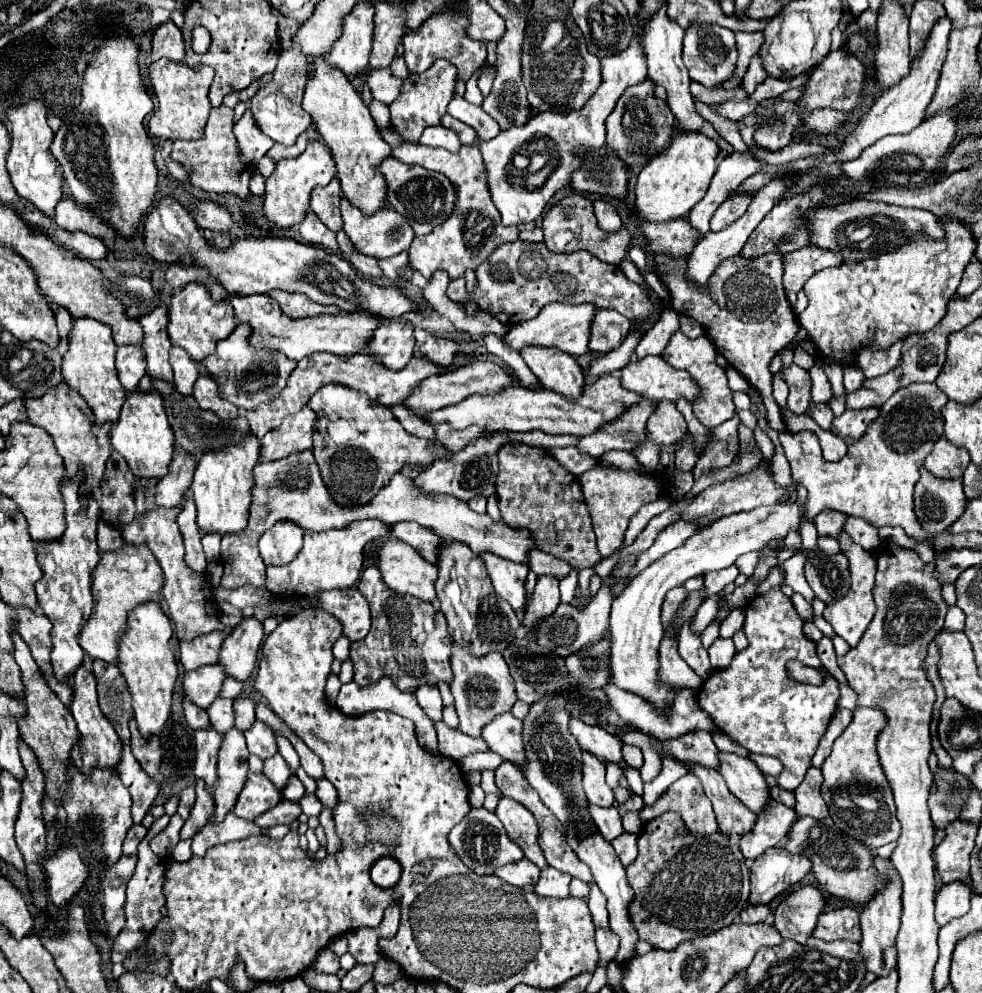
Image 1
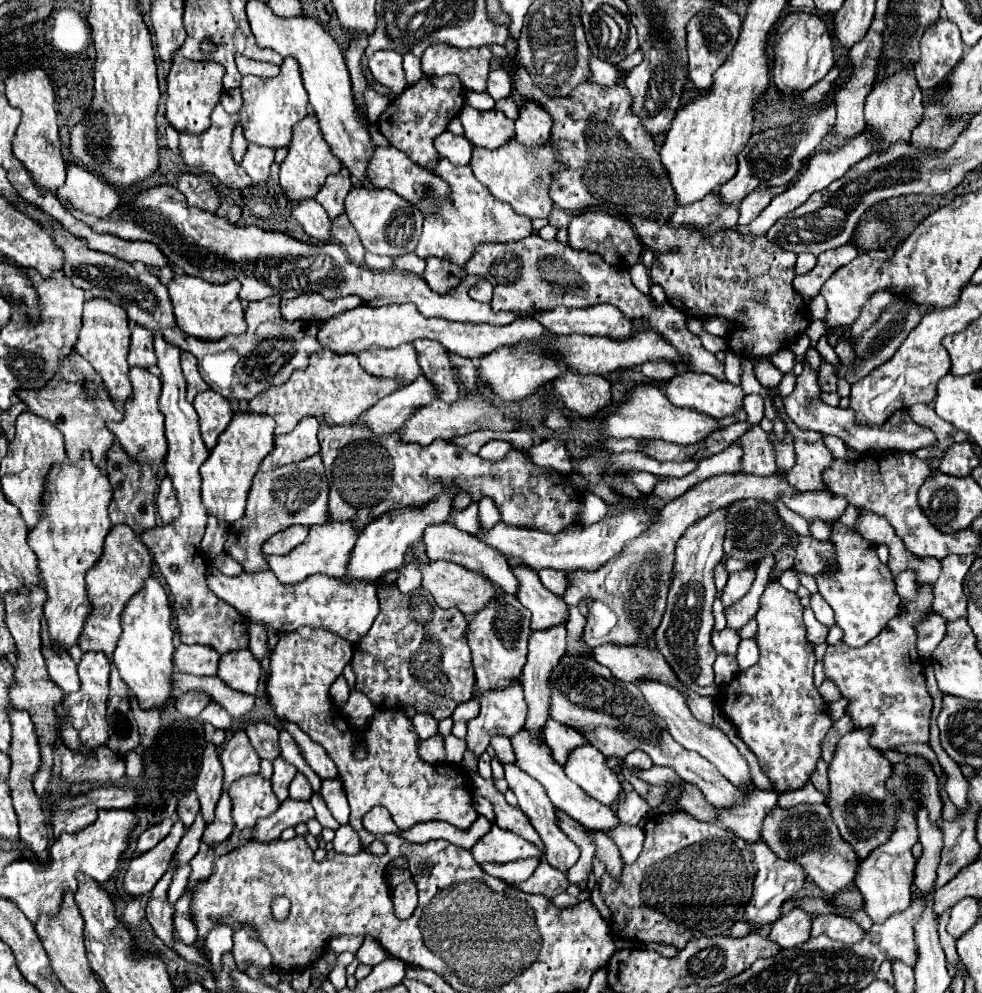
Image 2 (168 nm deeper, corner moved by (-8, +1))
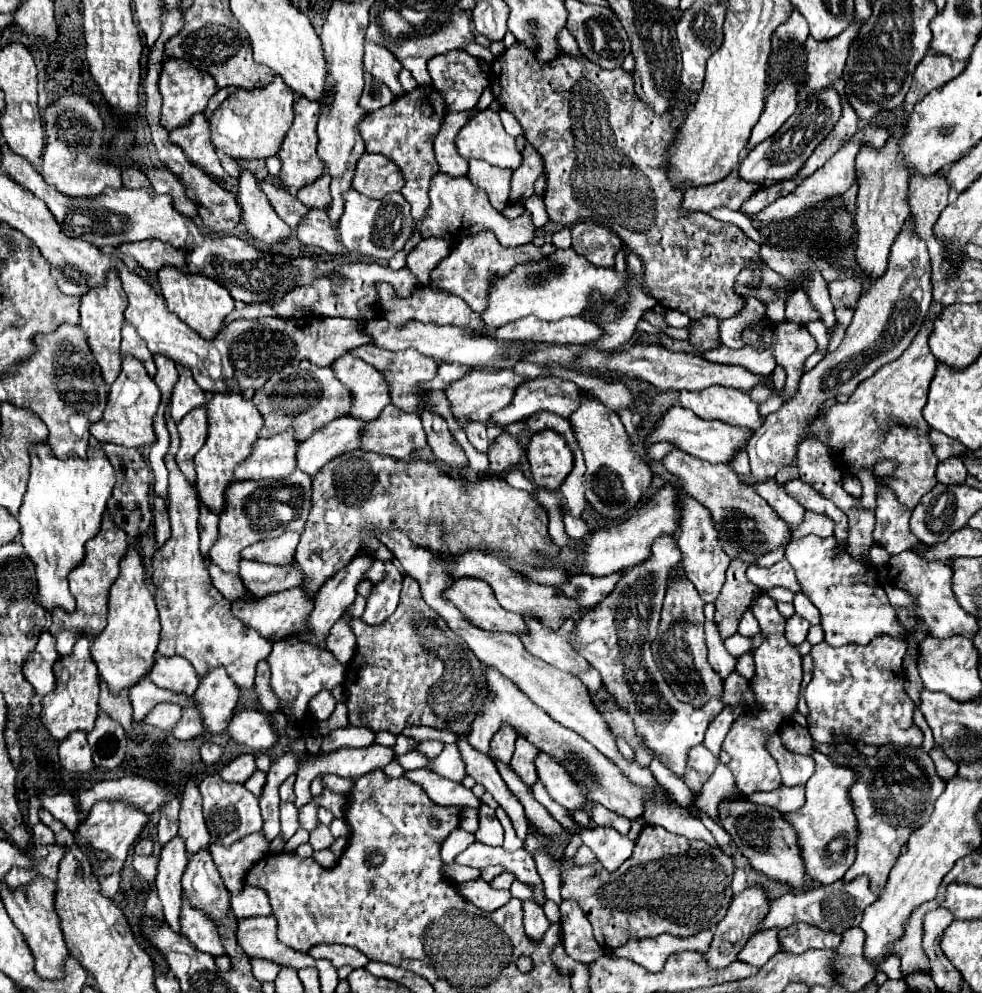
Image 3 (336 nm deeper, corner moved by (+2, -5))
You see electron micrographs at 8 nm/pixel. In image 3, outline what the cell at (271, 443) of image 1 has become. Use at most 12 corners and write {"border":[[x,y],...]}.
{"border":[[292,430],[258,440],[234,480],[280,480],[296,470]]}

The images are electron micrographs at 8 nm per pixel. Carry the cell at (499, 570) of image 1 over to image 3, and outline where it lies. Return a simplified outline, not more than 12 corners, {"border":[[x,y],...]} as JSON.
{"border":[[524,618],[520,640],[530,654],[572,674],[588,662],[568,640],[574,622],[560,630]]}

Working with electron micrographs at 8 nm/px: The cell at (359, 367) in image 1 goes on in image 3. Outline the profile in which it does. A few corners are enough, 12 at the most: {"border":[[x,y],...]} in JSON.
{"border":[[308,360],[274,372],[252,400],[260,438],[300,442],[346,416],[352,394]]}

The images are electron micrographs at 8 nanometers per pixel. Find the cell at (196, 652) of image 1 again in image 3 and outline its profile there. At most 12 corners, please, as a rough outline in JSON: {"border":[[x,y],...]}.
{"border":[[158,658],[160,688],[194,694],[200,678],[186,658]]}

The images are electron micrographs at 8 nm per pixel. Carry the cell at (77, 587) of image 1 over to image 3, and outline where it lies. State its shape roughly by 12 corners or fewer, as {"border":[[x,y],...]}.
{"border":[[30,450],[18,516],[36,604],[70,614],[68,574],[116,474],[102,450]]}

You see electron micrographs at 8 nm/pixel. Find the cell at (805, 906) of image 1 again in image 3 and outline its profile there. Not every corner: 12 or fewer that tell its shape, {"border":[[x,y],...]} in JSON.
{"border":[[778,930],[756,932],[738,958],[764,966],[780,952]]}

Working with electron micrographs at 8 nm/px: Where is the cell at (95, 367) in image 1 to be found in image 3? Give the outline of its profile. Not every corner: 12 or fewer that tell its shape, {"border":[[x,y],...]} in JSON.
{"border":[[116,272],[80,298],[80,328],[106,384],[120,374],[126,298]]}

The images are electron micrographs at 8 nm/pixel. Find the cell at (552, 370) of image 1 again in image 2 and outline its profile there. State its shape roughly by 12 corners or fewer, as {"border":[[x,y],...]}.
{"border":[[566,372],[552,382],[578,416],[594,418],[612,404],[604,376]]}

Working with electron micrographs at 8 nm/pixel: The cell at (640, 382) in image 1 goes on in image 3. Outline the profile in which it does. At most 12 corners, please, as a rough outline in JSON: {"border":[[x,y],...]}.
{"border":[[740,390],[678,392],[700,418],[760,428],[758,404]]}

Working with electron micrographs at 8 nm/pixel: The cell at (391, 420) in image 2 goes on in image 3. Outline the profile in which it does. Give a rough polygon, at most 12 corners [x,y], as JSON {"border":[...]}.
{"border":[[336,418],[298,446],[310,476],[338,454],[360,448],[362,418]]}

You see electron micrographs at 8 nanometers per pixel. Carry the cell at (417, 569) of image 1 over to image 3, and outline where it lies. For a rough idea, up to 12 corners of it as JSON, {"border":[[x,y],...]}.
{"border":[[452,578],[444,600],[490,632],[526,630],[488,584]]}

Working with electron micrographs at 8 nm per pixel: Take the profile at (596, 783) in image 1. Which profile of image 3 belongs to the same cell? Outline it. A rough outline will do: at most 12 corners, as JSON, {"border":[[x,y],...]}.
{"border":[[540,754],[536,770],[548,794],[570,812],[588,808],[580,784]]}

